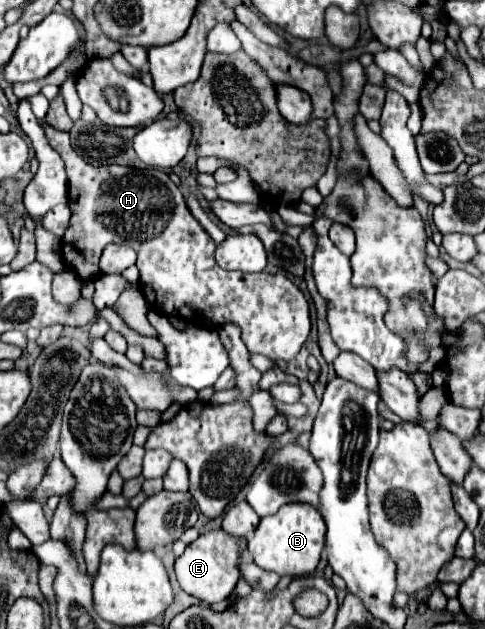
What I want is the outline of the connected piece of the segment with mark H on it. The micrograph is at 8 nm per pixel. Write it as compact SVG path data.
M40 121L46 139L60 153L68 173L68 197L72 219L62 237L64 263L80 281L98 277L98 259L108 243L130 245L138 253L140 287L152 309L178 315L206 327L234 321L242 329L242 341L250 353L270 357L274 363L290 361L310 333L308 301L282 273L226 271L216 259L216 243L194 221L182 191L162 169L132 169L122 165L92 167L70 145L68 133Z

